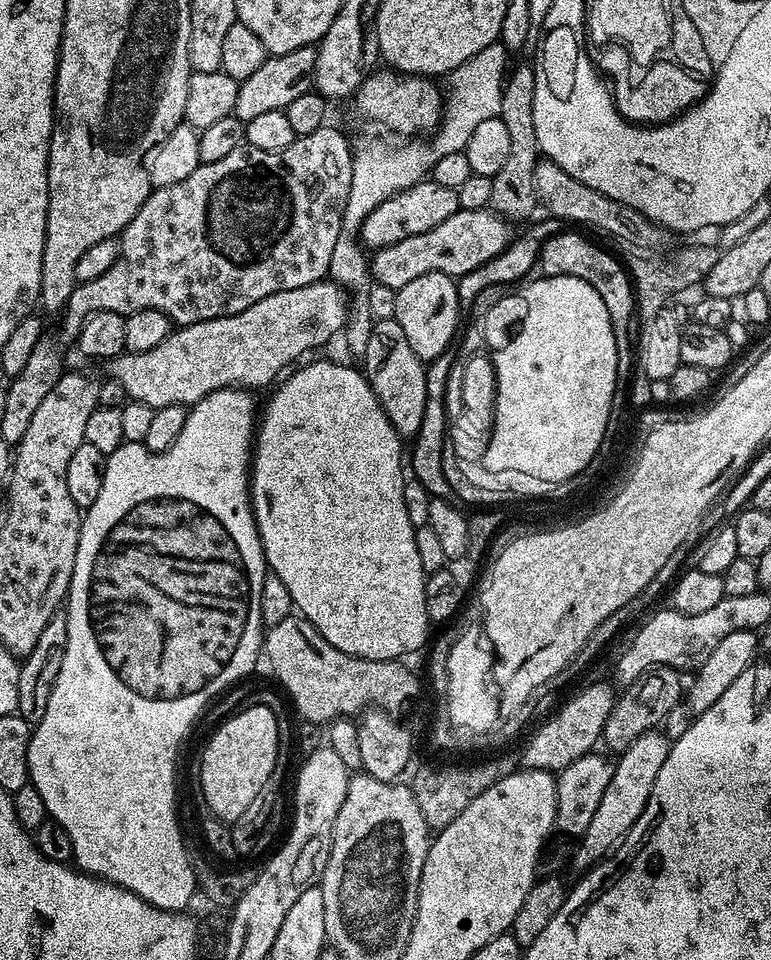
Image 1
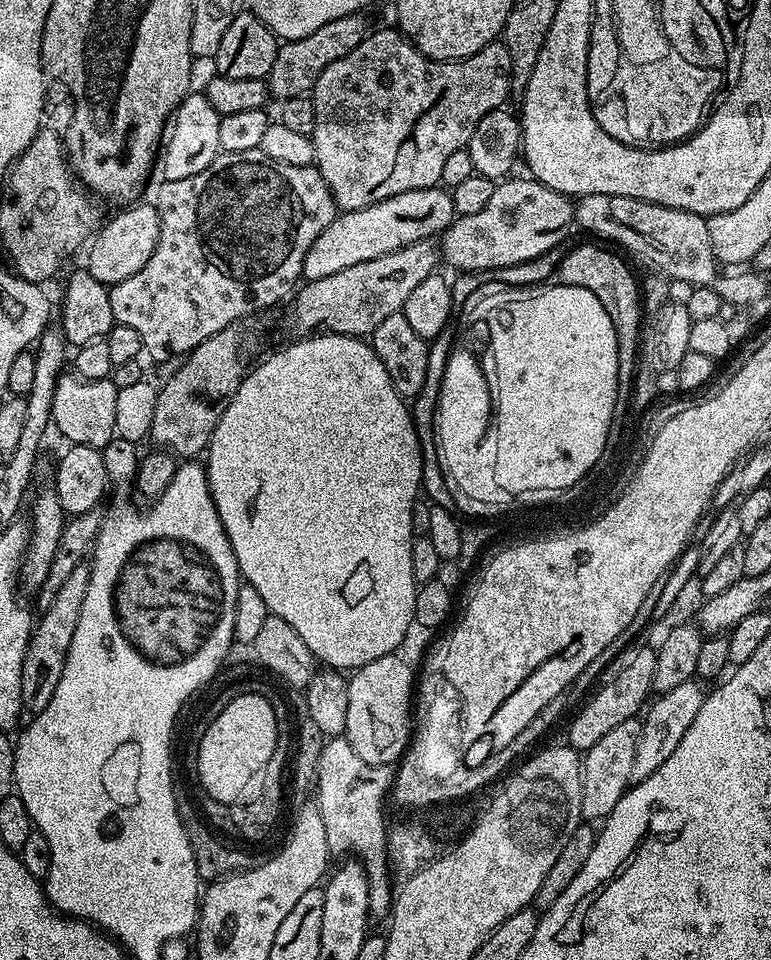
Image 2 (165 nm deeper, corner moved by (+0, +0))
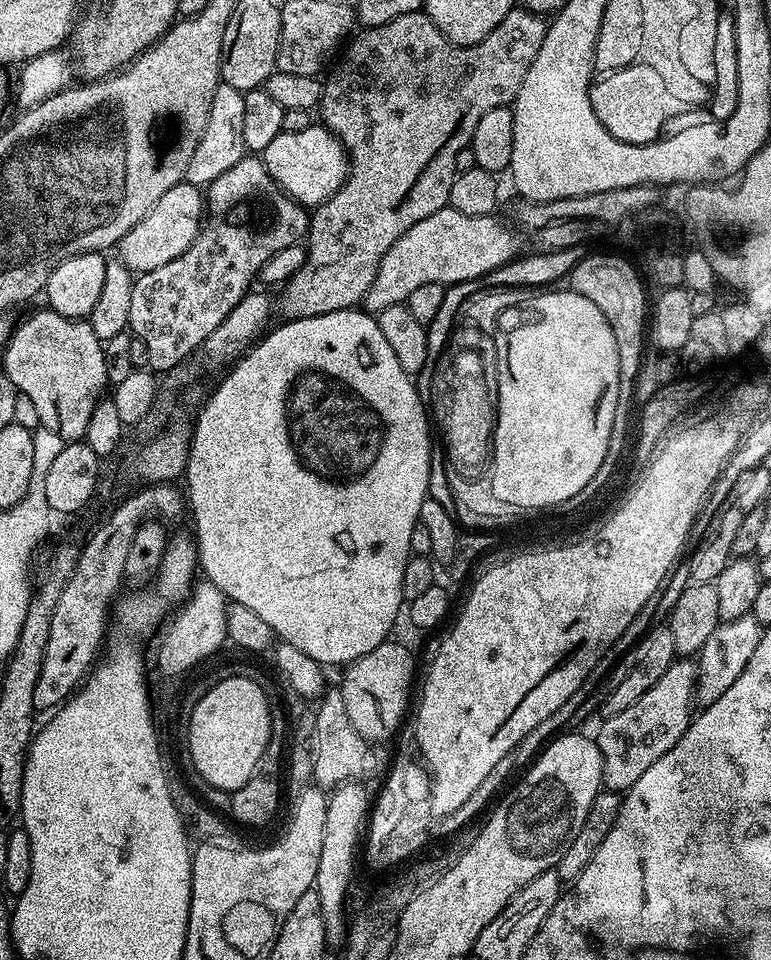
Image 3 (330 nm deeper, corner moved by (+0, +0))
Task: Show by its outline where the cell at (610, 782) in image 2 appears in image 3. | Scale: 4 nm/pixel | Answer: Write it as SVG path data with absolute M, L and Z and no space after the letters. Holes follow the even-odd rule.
M677 658L672 665L634 702L634 706L626 706L618 714L607 717L600 728L600 733L595 733L596 745L602 754L603 787L610 792L625 793L666 750L670 750L686 734L689 724L694 719L692 704L696 700L696 682L698 679L698 664L692 658Z

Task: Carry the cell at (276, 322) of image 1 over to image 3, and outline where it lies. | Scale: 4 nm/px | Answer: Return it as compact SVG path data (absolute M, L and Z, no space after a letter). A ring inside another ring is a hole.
M450 206L438 210L438 214L430 214L430 218L422 218L422 222L410 226L410 230L390 246L386 258L382 258L378 274L364 295L363 307L375 314L386 310L386 306L405 303L410 294L414 294L418 286L426 286L426 282L447 286L467 280L479 281L502 265L511 264L521 255L521 237L496 219L495 215L462 214L462 210Z

